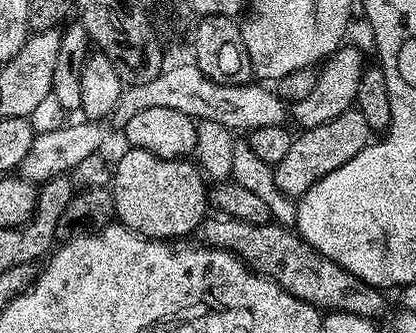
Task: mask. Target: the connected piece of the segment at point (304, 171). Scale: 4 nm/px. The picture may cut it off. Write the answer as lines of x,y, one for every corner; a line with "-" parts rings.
357,108
343,112
320,127
301,131
292,141
289,153
273,167
275,182
285,195
291,198
304,196
310,186
330,174
331,171
345,165
371,141
370,130
364,114

